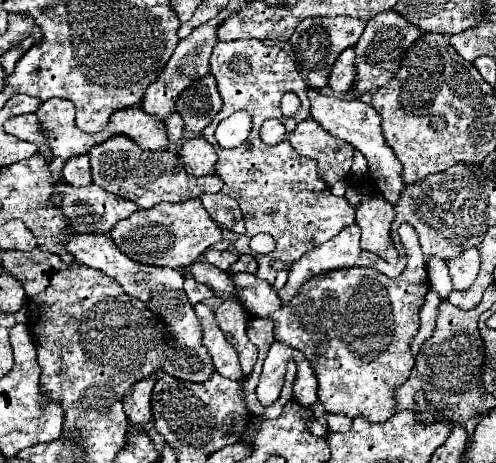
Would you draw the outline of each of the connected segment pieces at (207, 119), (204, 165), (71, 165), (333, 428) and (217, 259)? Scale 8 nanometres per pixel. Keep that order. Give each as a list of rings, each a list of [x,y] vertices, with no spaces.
[[[212,74],[194,80],[176,100],[176,110],[184,120],[184,130],[202,132],[220,112],[222,100]]]
[[[200,136],[186,140],[180,148],[180,156],[184,158],[186,172],[192,176],[206,176],[214,174],[214,164],[216,164],[216,152],[214,148]]]
[[[80,154],[80,156],[72,156],[64,162],[62,168],[62,178],[68,184],[74,186],[86,186],[92,182],[90,178],[90,164],[88,164],[88,154]]]
[[[328,414],[328,430],[330,432],[348,432],[352,426],[352,420],[338,414]]]
[[[208,248],[206,252],[204,252],[204,260],[206,262],[210,262],[212,266],[216,266],[218,270],[228,270],[230,268],[230,264],[236,260],[236,254],[232,254],[232,252],[226,252],[226,250],[216,250],[216,248]]]

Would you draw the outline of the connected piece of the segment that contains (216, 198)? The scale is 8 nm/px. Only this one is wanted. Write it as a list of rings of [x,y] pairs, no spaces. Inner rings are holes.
[[[202,194],[200,200],[202,200],[204,208],[208,210],[208,214],[212,216],[212,220],[216,220],[222,228],[228,228],[236,234],[246,232],[242,212],[230,196],[226,196],[226,194]]]

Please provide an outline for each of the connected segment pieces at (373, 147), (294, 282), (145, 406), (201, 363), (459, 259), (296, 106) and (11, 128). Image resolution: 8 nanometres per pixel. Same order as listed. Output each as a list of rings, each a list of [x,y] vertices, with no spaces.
[[[308,88],[308,96],[310,96],[310,104],[312,104],[312,114],[310,118],[314,118],[316,122],[320,122],[320,126],[324,130],[328,130],[332,136],[336,138],[342,138],[346,142],[350,142],[356,150],[360,150],[366,160],[368,160],[368,168],[370,172],[374,174],[376,178],[376,184],[382,192],[382,196],[394,204],[404,188],[404,182],[400,178],[400,172],[402,172],[402,166],[398,162],[398,158],[394,156],[394,152],[390,150],[390,146],[386,144],[384,136],[382,136],[382,130],[380,130],[380,116],[378,112],[362,102],[362,100],[340,100],[340,98],[334,98],[334,96],[328,96],[328,94],[320,94],[320,92],[314,92],[312,88]]]
[[[358,224],[346,226],[346,228],[340,230],[340,234],[336,234],[336,236],[330,238],[328,242],[312,248],[312,250],[306,252],[298,262],[294,262],[294,264],[290,266],[288,282],[286,282],[286,286],[282,288],[282,292],[278,292],[278,296],[282,298],[282,302],[290,302],[290,298],[294,296],[294,292],[298,292],[300,284],[302,284],[304,280],[308,280],[310,276],[314,276],[314,274],[318,274],[318,272],[324,272],[324,270],[346,268],[346,266],[370,266],[370,268],[376,268],[376,270],[380,270],[382,274],[386,274],[386,276],[390,276],[390,278],[398,277],[404,271],[404,268],[406,268],[407,262],[402,246],[398,246],[396,250],[398,250],[398,254],[400,254],[400,262],[398,262],[398,264],[388,264],[388,262],[382,260],[380,256],[374,256],[372,252],[366,252],[366,250],[360,248],[360,228],[358,228]]]
[[[150,376],[146,380],[140,380],[124,396],[124,412],[128,416],[128,422],[134,428],[144,428],[148,422],[152,422],[150,392],[152,392],[156,380],[158,380],[158,376]]]
[[[68,234],[64,240],[64,248],[82,264],[102,270],[104,274],[112,276],[126,294],[140,298],[154,314],[158,314],[170,332],[170,344],[166,344],[166,358],[162,362],[162,370],[170,376],[176,376],[180,380],[192,380],[202,382],[206,376],[214,372],[210,354],[202,346],[202,328],[194,314],[192,304],[188,304],[184,288],[182,288],[182,274],[178,270],[160,268],[160,266],[144,266],[130,258],[126,258],[122,252],[118,252],[118,246],[108,236],[88,236],[88,234]]]
[[[466,248],[458,256],[446,260],[446,266],[450,270],[450,278],[454,282],[454,290],[470,288],[470,284],[478,276],[478,266],[480,266],[480,254],[476,248]]]
[[[286,92],[282,96],[280,110],[284,118],[294,118],[296,112],[300,110],[300,98],[294,92]]]
[[[20,114],[20,116],[8,118],[6,124],[4,124],[4,132],[14,134],[16,138],[34,142],[34,144],[38,146],[38,152],[40,152],[48,162],[52,160],[48,134],[42,130],[42,124],[40,124],[40,120],[38,120],[36,114]]]

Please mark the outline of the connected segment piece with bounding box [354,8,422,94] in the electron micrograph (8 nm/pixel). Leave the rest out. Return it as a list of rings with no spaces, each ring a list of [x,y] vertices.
[[[384,10],[380,12],[378,16],[374,16],[358,44],[354,46],[354,50],[358,52],[358,60],[356,60],[356,68],[358,68],[358,84],[354,86],[354,90],[358,94],[362,92],[370,92],[374,88],[380,88],[382,84],[386,84],[392,76],[396,76],[398,68],[400,68],[400,60],[402,60],[402,54],[406,52],[406,48],[422,34],[422,30],[416,26],[416,24],[410,24],[406,18],[402,18],[396,10]]]

